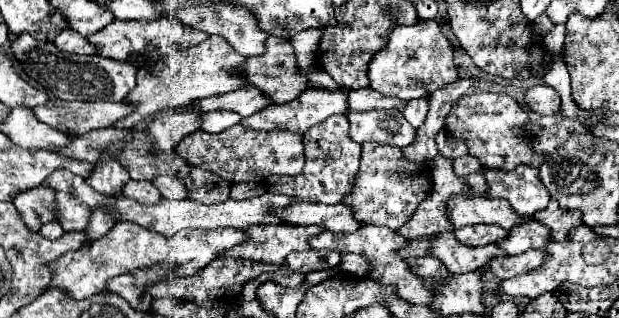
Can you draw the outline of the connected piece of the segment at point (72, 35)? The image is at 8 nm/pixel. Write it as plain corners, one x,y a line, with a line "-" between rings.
65,28
63,32
59,32
53,44
57,46
57,50
69,52
69,54
95,54
95,48
79,32
71,28

